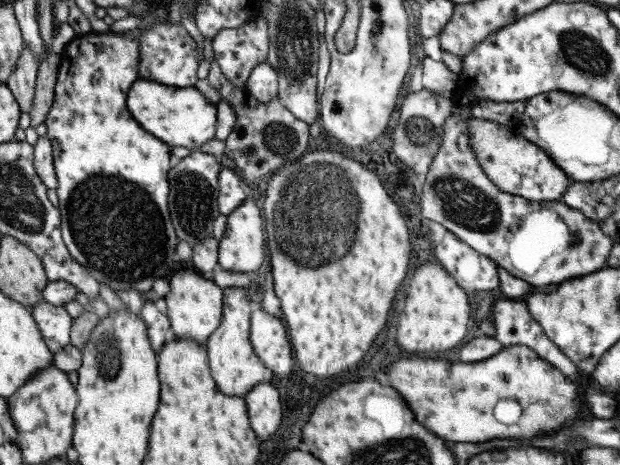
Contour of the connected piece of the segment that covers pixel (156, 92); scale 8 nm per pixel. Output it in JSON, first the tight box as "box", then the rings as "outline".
{"box":[125,79,216,151],"outline":[[[137,79],[126,92],[125,108],[137,120],[143,130],[159,138],[169,147],[184,146],[195,151],[214,138],[216,123],[216,106],[207,101],[193,87],[169,87],[158,82]]]}

